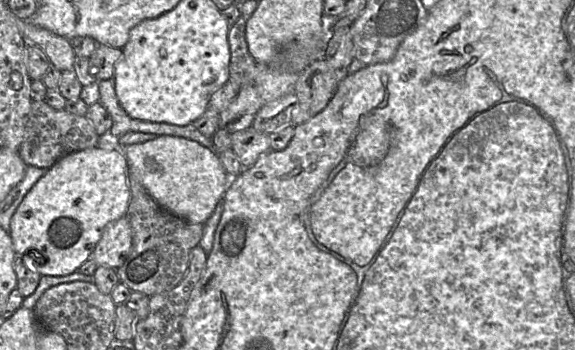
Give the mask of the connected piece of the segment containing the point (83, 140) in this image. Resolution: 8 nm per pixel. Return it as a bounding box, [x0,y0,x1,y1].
[18,100,99,169]

